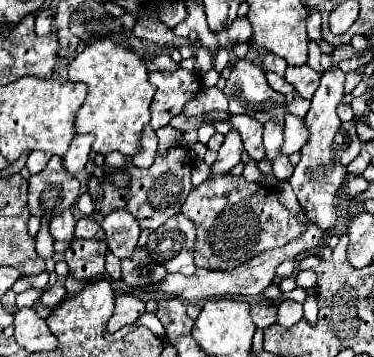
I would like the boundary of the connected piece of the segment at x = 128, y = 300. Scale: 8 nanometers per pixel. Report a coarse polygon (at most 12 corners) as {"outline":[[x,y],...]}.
{"outline":[[133,294],[115,298],[107,330],[113,334],[145,312],[145,302]]}

